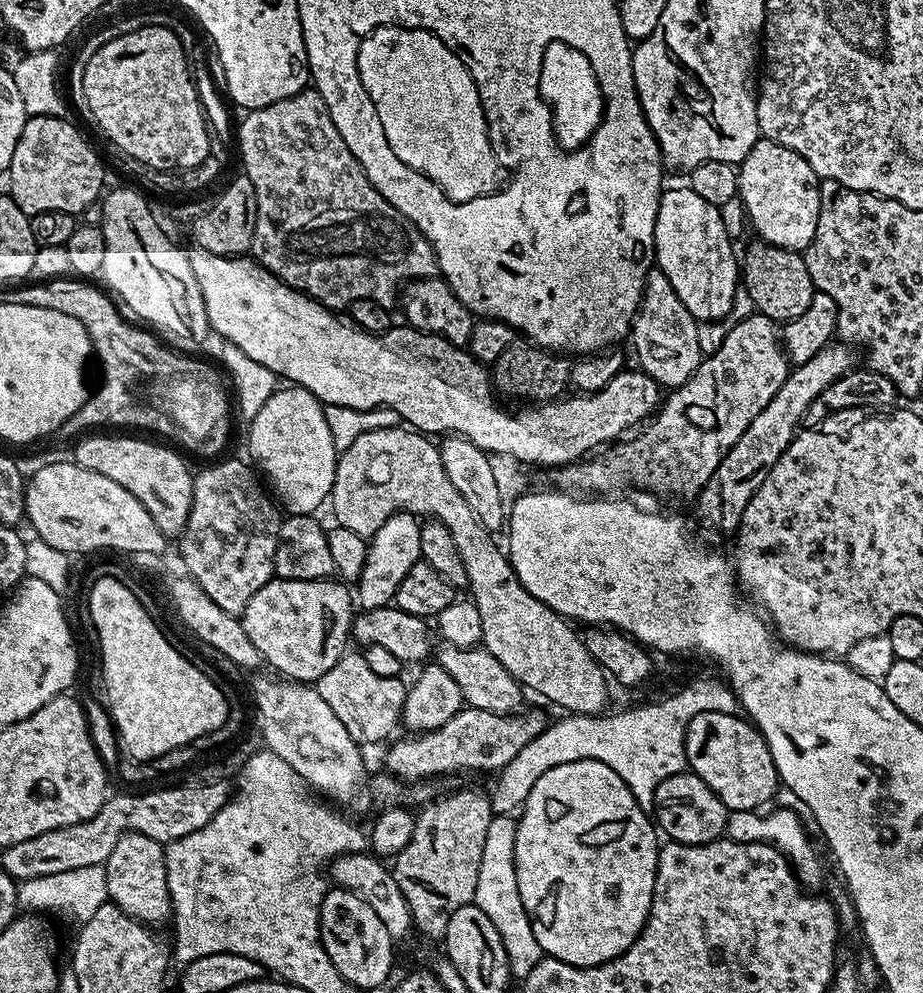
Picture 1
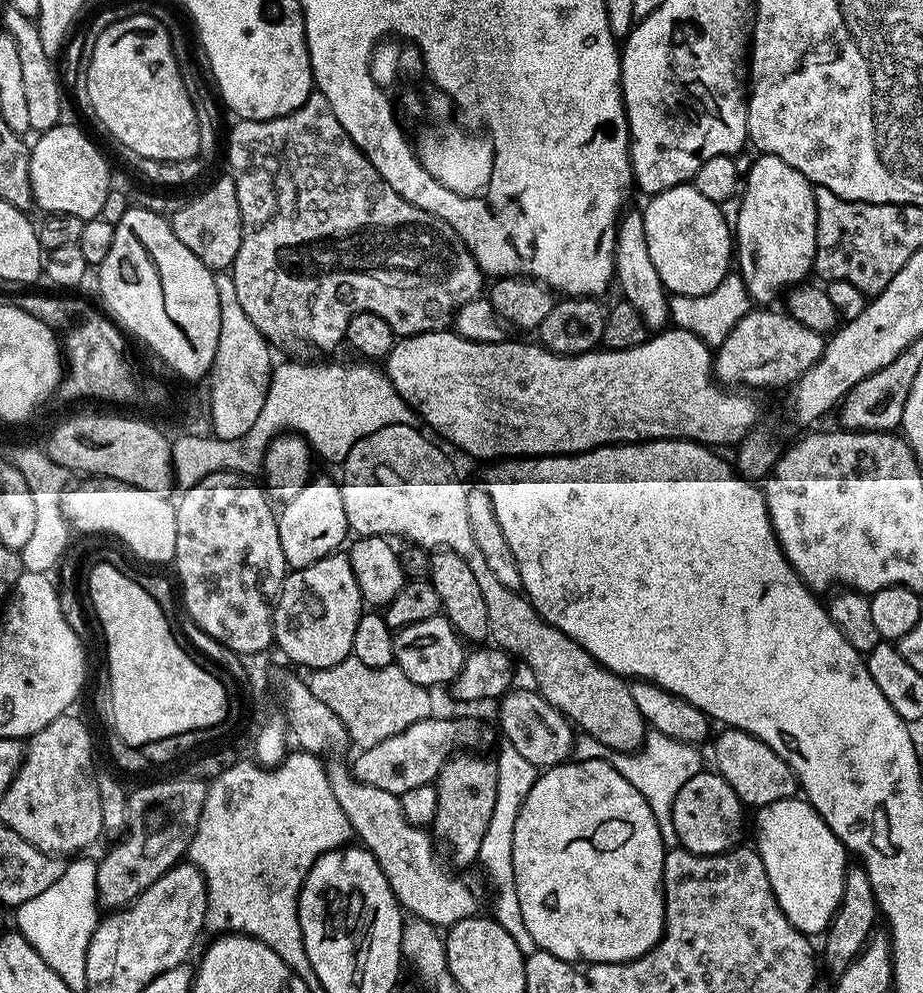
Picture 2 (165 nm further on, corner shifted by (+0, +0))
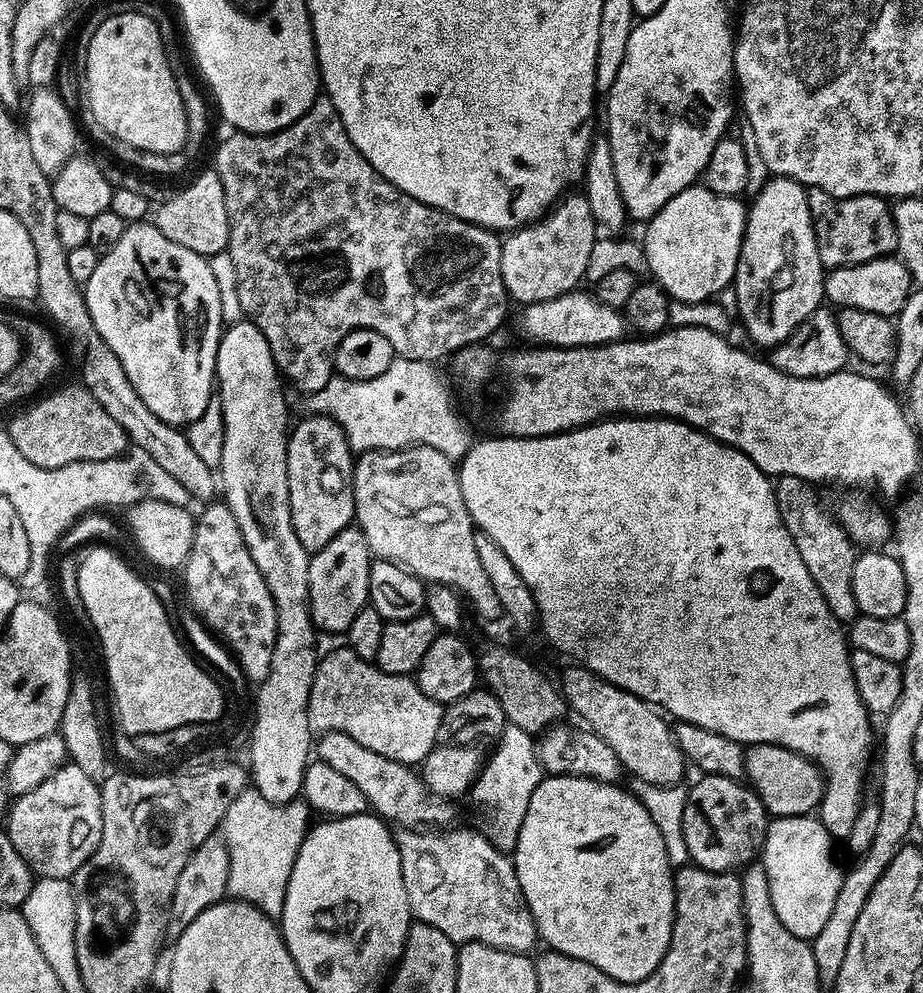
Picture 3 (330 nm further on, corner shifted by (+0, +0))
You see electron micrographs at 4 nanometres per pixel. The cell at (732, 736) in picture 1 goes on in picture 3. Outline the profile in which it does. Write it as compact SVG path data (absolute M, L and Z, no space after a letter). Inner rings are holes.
M749 744L744 749L744 775L769 817L806 816L819 809L824 797L824 776L812 760L773 744Z

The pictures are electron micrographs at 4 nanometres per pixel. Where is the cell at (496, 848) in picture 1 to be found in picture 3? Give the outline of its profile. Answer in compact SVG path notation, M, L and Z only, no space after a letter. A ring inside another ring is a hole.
M505 723L504 733L498 737L495 744L492 757L483 761L480 775L470 789L470 796L480 803L480 812L484 815L484 837L498 851L511 854L516 850L518 830L522 826L522 818L526 818L526 806L530 806L530 798L546 773L536 756L533 733L518 730L518 726Z

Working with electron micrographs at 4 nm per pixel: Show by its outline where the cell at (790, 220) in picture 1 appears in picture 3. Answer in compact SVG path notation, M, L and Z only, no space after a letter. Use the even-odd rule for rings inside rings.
M772 176L760 188L748 208L748 221L744 227L744 241L740 247L740 262L736 268L734 285L738 296L738 320L744 323L748 336L765 350L786 342L802 322L825 303L824 278L826 269L818 258L818 242L810 218L810 206L805 185L785 176Z

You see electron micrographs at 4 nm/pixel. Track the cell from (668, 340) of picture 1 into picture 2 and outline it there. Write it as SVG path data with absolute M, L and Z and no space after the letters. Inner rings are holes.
M639 210L625 211L617 223L616 230L616 282L624 294L623 299L635 306L642 314L651 331L659 331L669 323L669 293L658 276L658 270L650 259L649 247L646 243L645 220Z

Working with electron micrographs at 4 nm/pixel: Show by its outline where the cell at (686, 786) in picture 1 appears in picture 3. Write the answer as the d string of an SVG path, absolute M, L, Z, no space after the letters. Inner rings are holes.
M701 775L696 785L688 788L686 814L682 814L682 834L686 838L688 859L695 867L711 872L731 872L743 869L761 855L770 819L768 811L762 806L747 783L732 780L730 777Z

